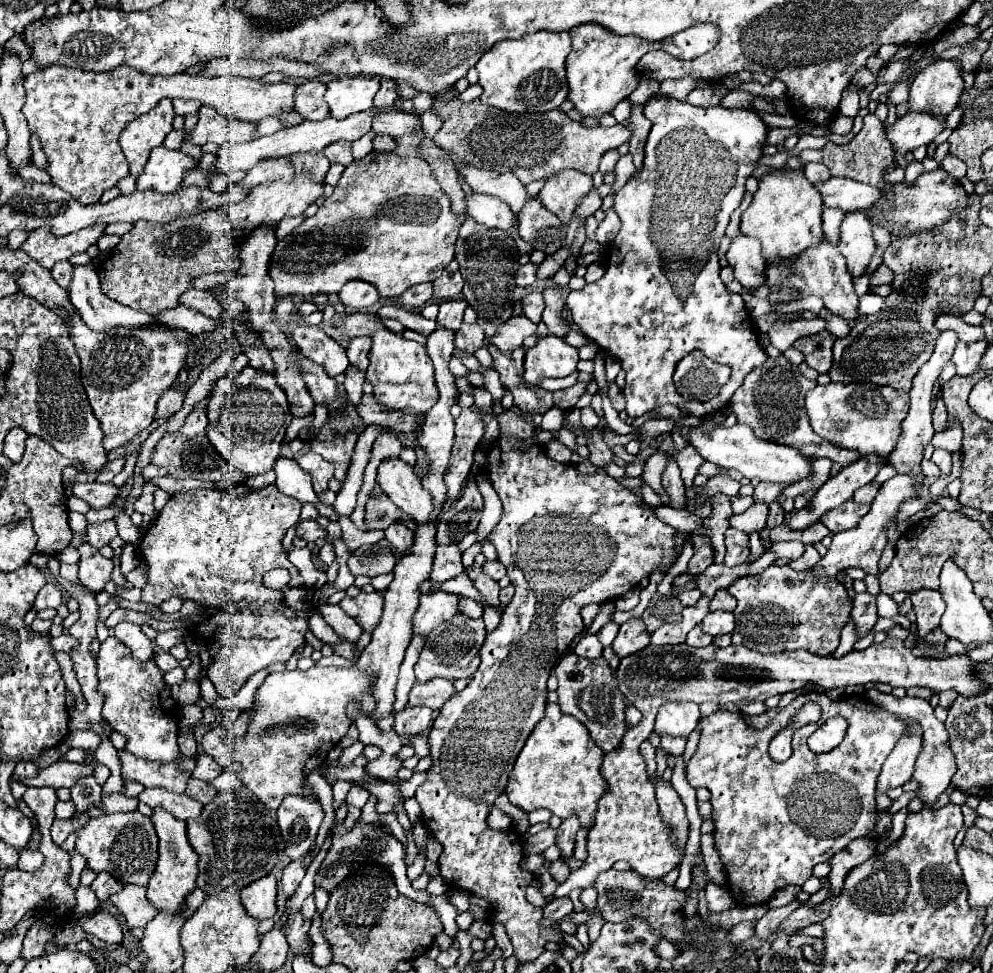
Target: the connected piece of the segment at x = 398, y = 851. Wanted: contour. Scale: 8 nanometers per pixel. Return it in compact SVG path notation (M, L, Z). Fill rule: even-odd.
M356 819L354 827L352 827L352 829L346 829L346 827L344 827L344 821L336 821L336 827L334 827L334 831L332 831L332 845L330 845L330 849L328 849L328 853L326 853L326 857L324 857L324 861L322 861L320 869L318 869L318 873L316 873L314 887L324 889L326 893L332 893L346 877L354 875L356 871L360 871L360 869L364 869L364 867L370 867L372 863L380 865L384 871L388 871L388 873L392 875L394 885L396 885L396 889L398 889L402 895L406 895L406 897L410 897L410 899L414 899L414 901L418 901L418 903L434 905L434 911L440 915L446 935L456 937L456 935L460 933L460 927L456 925L456 915L458 915L458 911L456 911L456 907L454 907L452 903L446 901L444 895L438 895L438 897L432 899L426 891L414 891L414 889L412 889L412 885L410 885L408 877L406 877L404 845L402 845L402 843L394 837L394 833L392 833L388 827L384 827L384 825L364 823L364 821Z

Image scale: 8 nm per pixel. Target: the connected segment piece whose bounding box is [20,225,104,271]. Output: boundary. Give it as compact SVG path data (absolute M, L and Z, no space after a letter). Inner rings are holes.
M96 225L92 229L82 229L64 237L52 237L48 229L36 229L36 233L30 233L20 249L50 271L54 263L66 261L72 255L86 251L92 243L100 239L102 231L104 227Z

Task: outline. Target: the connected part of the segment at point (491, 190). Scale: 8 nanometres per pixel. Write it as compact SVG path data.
M468 163L456 165L458 175L474 189L474 193L484 193L484 195L496 195L502 201L506 201L514 213L518 213L528 201L528 193L520 181L512 173L496 173L488 169L480 169Z

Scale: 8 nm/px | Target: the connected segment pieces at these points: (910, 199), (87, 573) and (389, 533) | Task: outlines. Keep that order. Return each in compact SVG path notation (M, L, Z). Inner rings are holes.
M936 169L930 173L922 173L916 183L912 187L896 185L894 187L894 207L888 201L880 201L880 205L876 205L876 209L868 209L870 219L874 221L874 225L880 225L888 231L892 231L894 235L898 233L898 227L908 227L910 231L914 229L932 229L938 225L944 225L950 217L954 217L956 213L960 213L962 209L968 207L968 193L964 191L964 187L956 181L952 181L952 177L948 177L948 173L944 173L944 169Z
M88 541L78 547L78 553L80 553L80 561L78 561L80 583L86 585L90 591L100 593L104 585L110 581L110 575L114 569L112 559L102 557Z
M394 523L386 529L386 541L396 549L398 555L408 555L412 549L412 541L414 541L414 533L410 529L406 529L400 523Z

